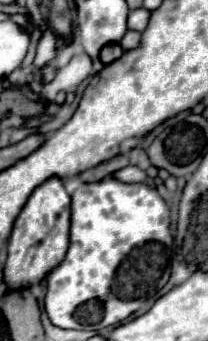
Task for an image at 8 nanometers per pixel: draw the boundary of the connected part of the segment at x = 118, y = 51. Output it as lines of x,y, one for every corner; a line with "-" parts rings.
110,43
110,45
102,47
102,51
100,51
100,61
102,61
104,65
108,65
108,63
116,61
122,53
124,53
124,49
122,49
118,43

